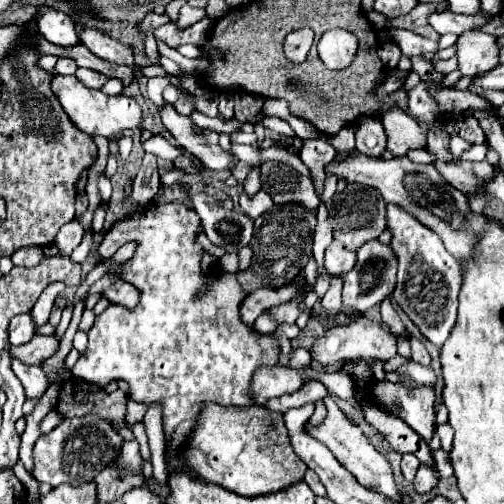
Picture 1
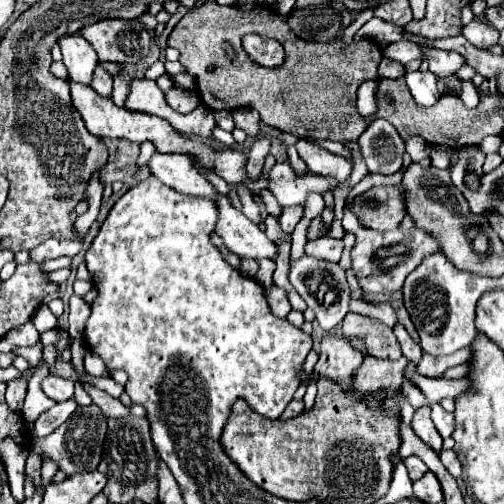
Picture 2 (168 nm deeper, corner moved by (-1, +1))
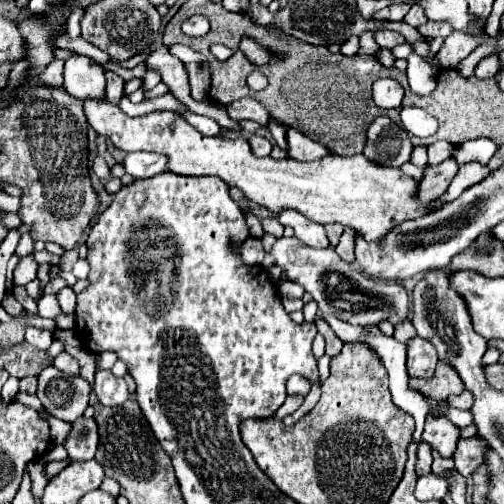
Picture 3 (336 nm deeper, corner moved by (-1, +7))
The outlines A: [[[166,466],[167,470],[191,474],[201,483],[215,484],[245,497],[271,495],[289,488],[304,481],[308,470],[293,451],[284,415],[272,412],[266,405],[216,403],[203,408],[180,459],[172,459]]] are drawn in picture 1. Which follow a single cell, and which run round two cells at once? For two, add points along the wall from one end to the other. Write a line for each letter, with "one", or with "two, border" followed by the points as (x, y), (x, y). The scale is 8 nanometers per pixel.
A: one

